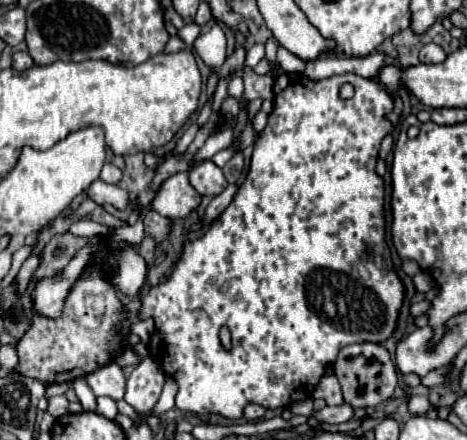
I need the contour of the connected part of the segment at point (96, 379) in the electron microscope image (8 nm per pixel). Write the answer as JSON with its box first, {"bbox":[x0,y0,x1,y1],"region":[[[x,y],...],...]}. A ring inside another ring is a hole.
{"bbox":[83,364,125,400],"region":[[[107,364],[91,374],[85,374],[83,380],[91,388],[95,396],[109,396],[113,400],[121,400],[125,392],[125,374],[121,366],[117,364]]]}

